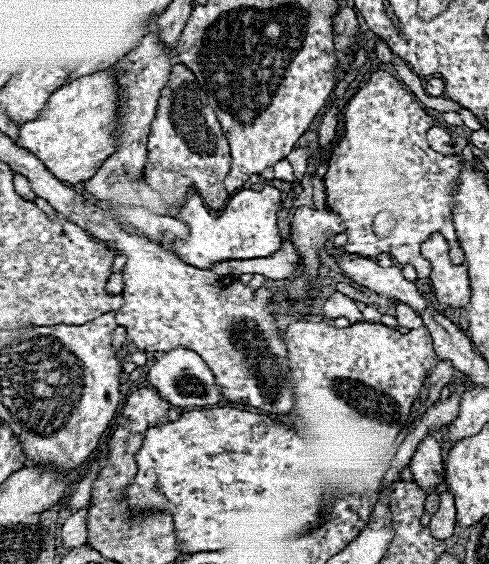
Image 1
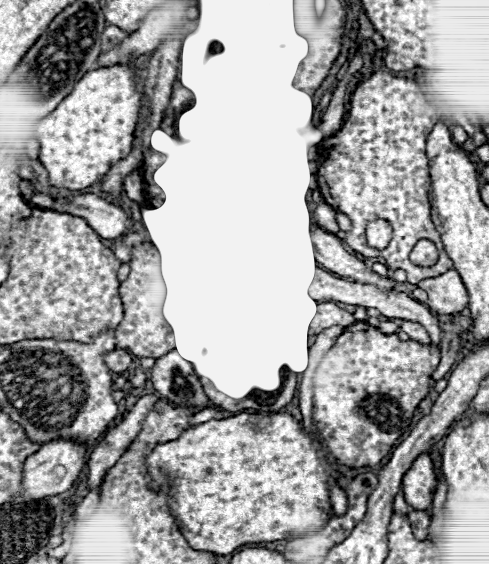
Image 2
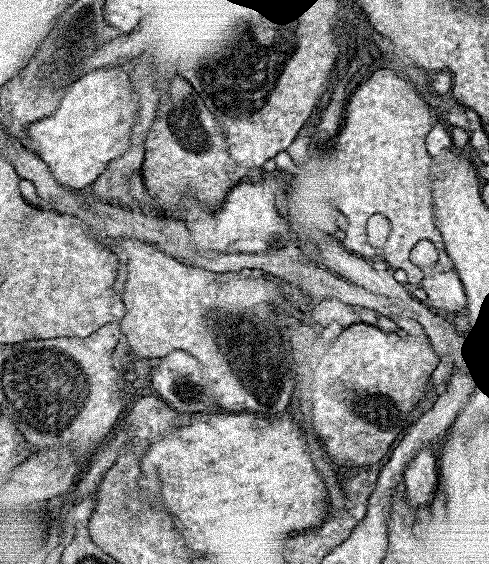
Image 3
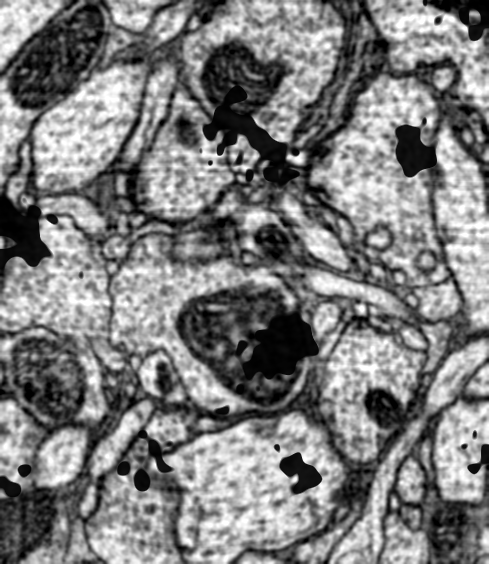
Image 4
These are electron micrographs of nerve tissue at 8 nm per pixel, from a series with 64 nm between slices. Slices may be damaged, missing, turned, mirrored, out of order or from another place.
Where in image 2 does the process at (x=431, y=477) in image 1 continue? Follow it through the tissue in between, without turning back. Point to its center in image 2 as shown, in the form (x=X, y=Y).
(x=419, y=484)

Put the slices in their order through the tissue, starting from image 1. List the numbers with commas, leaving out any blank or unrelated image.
1, 3, 2, 4

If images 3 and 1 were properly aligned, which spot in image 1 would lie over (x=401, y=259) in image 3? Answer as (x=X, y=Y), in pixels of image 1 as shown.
(x=409, y=254)

